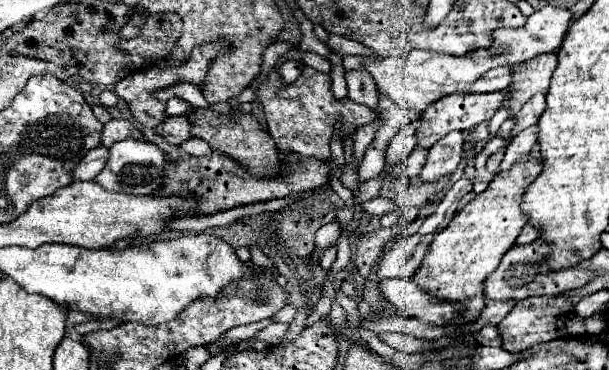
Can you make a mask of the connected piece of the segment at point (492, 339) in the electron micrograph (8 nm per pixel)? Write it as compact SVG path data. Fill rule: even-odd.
M486 325L482 331L476 333L476 339L480 345L490 345L490 347L500 347L500 333L494 325Z

